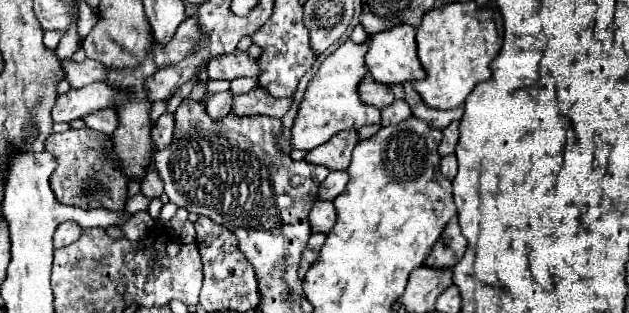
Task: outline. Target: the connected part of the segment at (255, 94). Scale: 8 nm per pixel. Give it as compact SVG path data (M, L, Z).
M258 87L246 95L236 95L232 111L236 111L236 115L268 115L280 119L286 115L292 101L292 97L274 99L272 95L268 95L268 91L262 91Z

